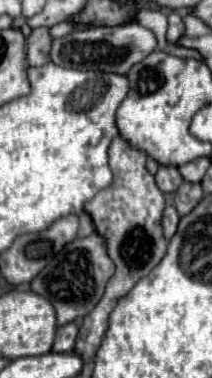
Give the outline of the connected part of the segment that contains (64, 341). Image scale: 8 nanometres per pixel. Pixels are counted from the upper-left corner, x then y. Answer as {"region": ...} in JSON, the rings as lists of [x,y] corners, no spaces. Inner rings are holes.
{"region":[[[67,323],[67,325],[59,327],[51,351],[53,353],[71,353],[73,345],[75,345],[75,339],[77,339],[77,333],[79,333],[77,323]]]}

